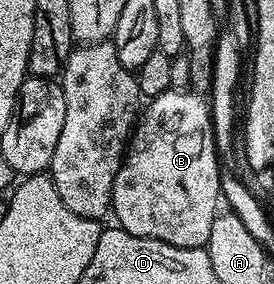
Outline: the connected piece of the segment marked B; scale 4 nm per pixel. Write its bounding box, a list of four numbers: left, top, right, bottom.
[111,89,223,247]

